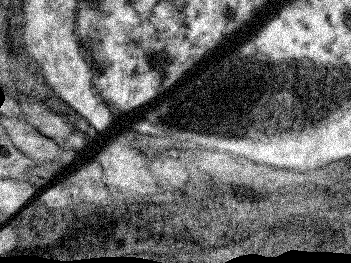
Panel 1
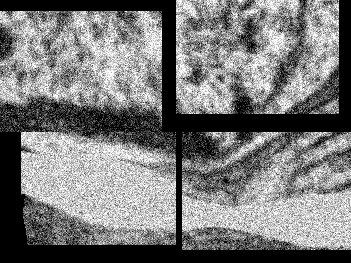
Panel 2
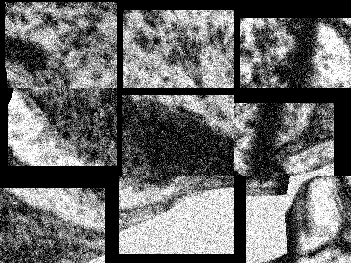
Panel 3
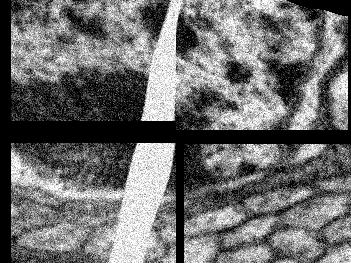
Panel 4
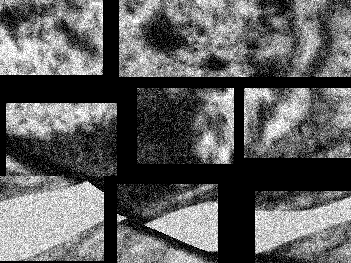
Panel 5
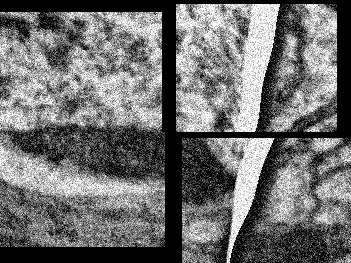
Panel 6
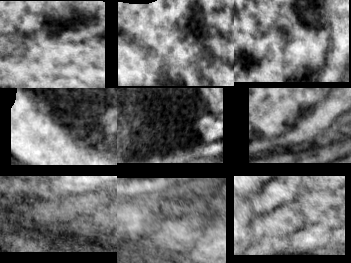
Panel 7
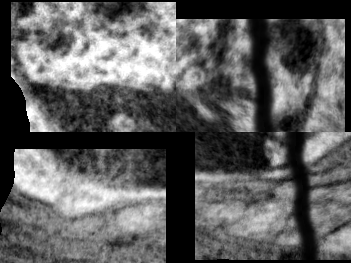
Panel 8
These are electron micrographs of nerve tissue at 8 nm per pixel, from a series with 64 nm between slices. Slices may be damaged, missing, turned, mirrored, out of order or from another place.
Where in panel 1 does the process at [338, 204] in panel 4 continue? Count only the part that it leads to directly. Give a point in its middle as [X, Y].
[36, 148]

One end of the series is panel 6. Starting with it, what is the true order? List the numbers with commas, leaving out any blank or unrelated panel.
6, 2, 3, 1, 8, 7, 5, 4

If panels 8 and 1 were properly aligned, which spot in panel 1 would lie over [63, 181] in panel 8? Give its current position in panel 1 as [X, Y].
[320, 141]

